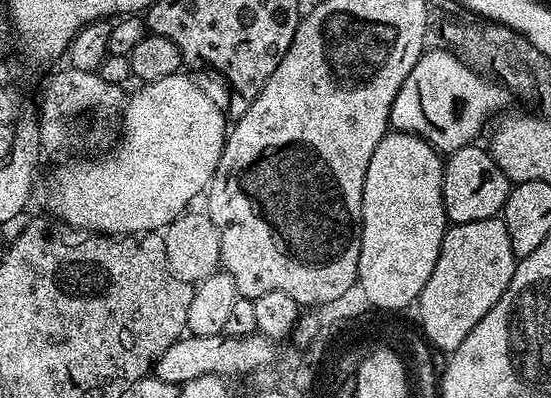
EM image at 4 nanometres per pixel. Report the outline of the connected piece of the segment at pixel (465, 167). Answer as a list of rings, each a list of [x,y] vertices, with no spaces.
[[[471,145],[449,152],[442,169],[442,200],[451,224],[493,219],[501,212],[510,195],[510,179],[491,157],[485,146]]]

